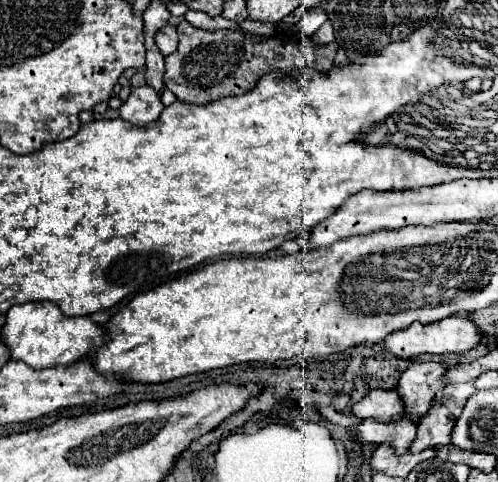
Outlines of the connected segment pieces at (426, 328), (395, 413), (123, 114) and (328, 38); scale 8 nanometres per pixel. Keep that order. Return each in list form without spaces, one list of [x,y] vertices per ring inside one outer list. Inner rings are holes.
[[[450,316],[450,318],[442,318],[438,322],[430,322],[430,324],[414,322],[406,330],[392,332],[388,336],[386,352],[394,354],[398,358],[414,358],[414,356],[420,356],[420,354],[438,354],[438,352],[440,354],[464,352],[464,350],[470,350],[474,344],[478,344],[480,338],[482,338],[482,334],[478,332],[478,328],[466,316]]]
[[[370,390],[358,404],[352,406],[358,420],[372,418],[376,422],[392,422],[402,418],[400,398],[394,390]]]
[[[150,86],[134,88],[128,96],[128,100],[120,106],[120,118],[134,124],[134,126],[146,126],[154,122],[164,110],[164,104],[160,102],[158,94]]]
[[[324,22],[324,26],[312,36],[312,40],[314,40],[314,44],[318,44],[318,46],[324,46],[324,44],[332,42],[332,40],[334,40],[334,28],[332,28],[332,24],[330,24],[330,22]]]

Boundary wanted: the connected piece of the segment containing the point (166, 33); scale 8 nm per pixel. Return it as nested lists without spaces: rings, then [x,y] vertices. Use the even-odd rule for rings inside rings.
[[[164,26],[160,32],[156,32],[156,46],[164,56],[176,52],[176,48],[178,48],[178,32],[176,32],[176,28]]]

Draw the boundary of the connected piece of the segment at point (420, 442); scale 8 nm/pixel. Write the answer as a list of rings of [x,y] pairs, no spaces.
[[[474,382],[468,384],[448,384],[444,386],[434,402],[430,412],[418,422],[418,432],[408,452],[416,454],[424,448],[444,446],[450,442],[450,430],[464,408],[464,402],[474,394]]]

